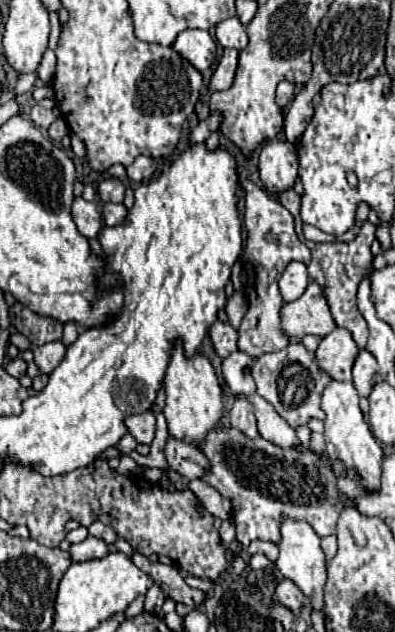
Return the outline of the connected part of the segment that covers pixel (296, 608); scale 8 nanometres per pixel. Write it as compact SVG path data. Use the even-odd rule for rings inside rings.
M282 580L280 584L276 584L276 598L294 614L300 614L304 608L304 594L290 580Z

